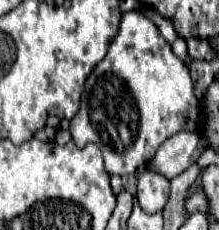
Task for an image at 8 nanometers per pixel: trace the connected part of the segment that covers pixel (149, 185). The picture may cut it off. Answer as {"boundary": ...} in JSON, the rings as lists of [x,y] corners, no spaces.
{"boundary":[[[151,170],[139,172],[137,184],[137,202],[147,214],[161,212],[169,198],[169,180],[161,178],[161,174]]]}

